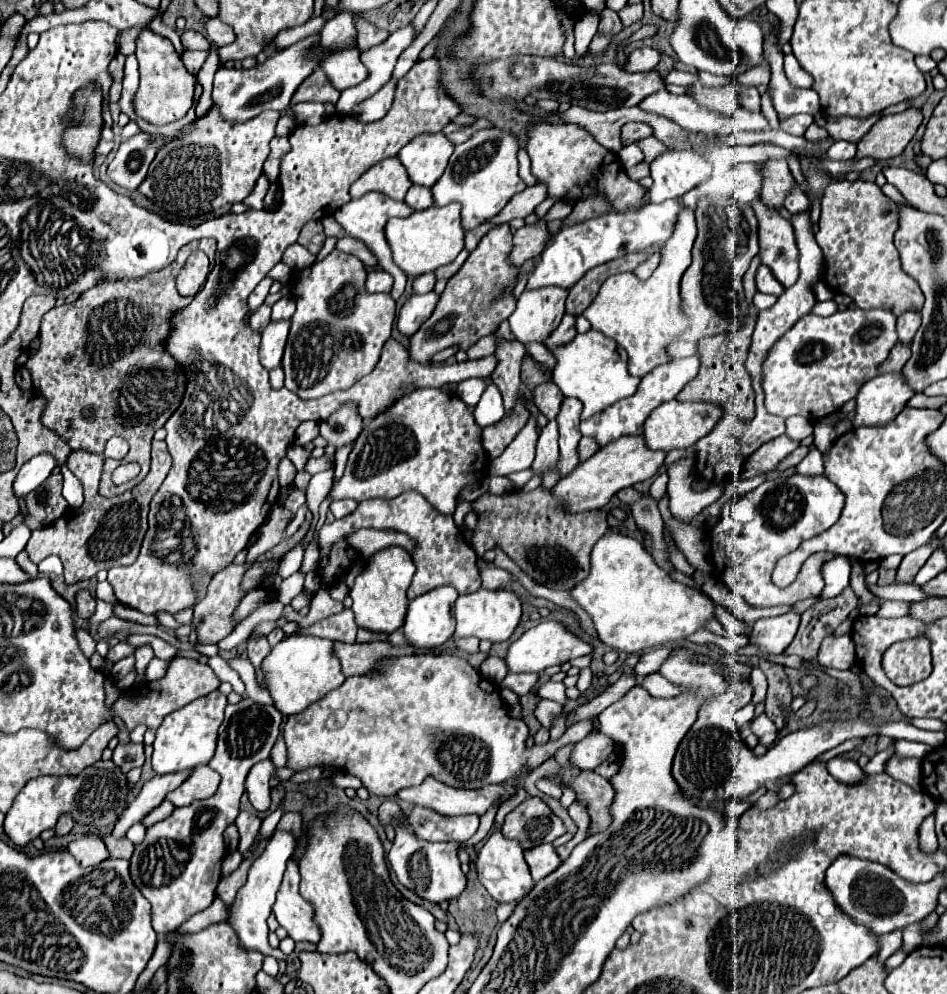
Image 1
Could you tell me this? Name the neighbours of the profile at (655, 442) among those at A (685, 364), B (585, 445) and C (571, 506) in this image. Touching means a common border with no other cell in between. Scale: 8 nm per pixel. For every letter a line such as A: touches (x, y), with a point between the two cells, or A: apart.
A: touches (653, 409)
B: apart
C: touches (652, 448)

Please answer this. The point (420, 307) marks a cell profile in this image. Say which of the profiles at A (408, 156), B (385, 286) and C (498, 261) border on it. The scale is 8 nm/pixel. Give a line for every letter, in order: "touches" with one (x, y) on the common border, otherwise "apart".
A: apart
B: apart
C: touches (426, 318)

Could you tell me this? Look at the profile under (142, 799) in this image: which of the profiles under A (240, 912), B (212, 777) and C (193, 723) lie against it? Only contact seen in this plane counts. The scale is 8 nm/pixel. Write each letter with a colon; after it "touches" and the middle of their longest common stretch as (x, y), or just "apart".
A: apart
B: touches (176, 786)
C: touches (173, 773)

